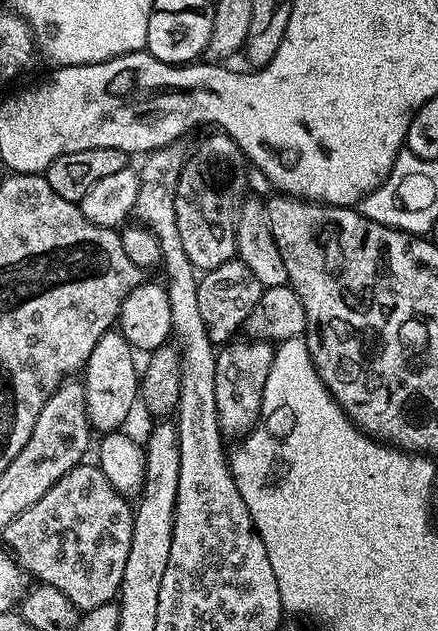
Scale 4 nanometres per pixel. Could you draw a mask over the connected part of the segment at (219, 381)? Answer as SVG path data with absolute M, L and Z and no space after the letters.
M256 336L246 337L226 343L215 356L215 395L219 425L228 435L242 435L258 421L265 380L269 380L269 368L273 368L275 359L275 346L270 341Z

